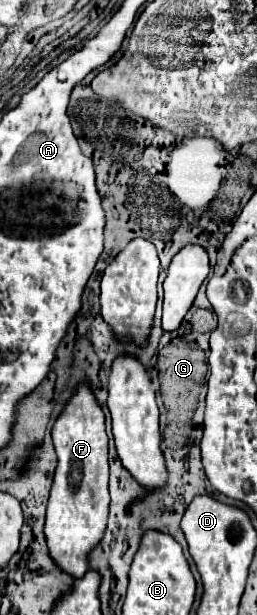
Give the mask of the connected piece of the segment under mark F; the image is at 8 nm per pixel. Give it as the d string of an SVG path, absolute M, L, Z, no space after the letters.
M80 384L78 392L64 406L60 418L52 428L52 440L58 454L54 484L50 490L44 536L48 554L54 564L80 578L90 570L88 556L100 544L108 524L108 436L104 426L104 412L98 406L88 384Z

